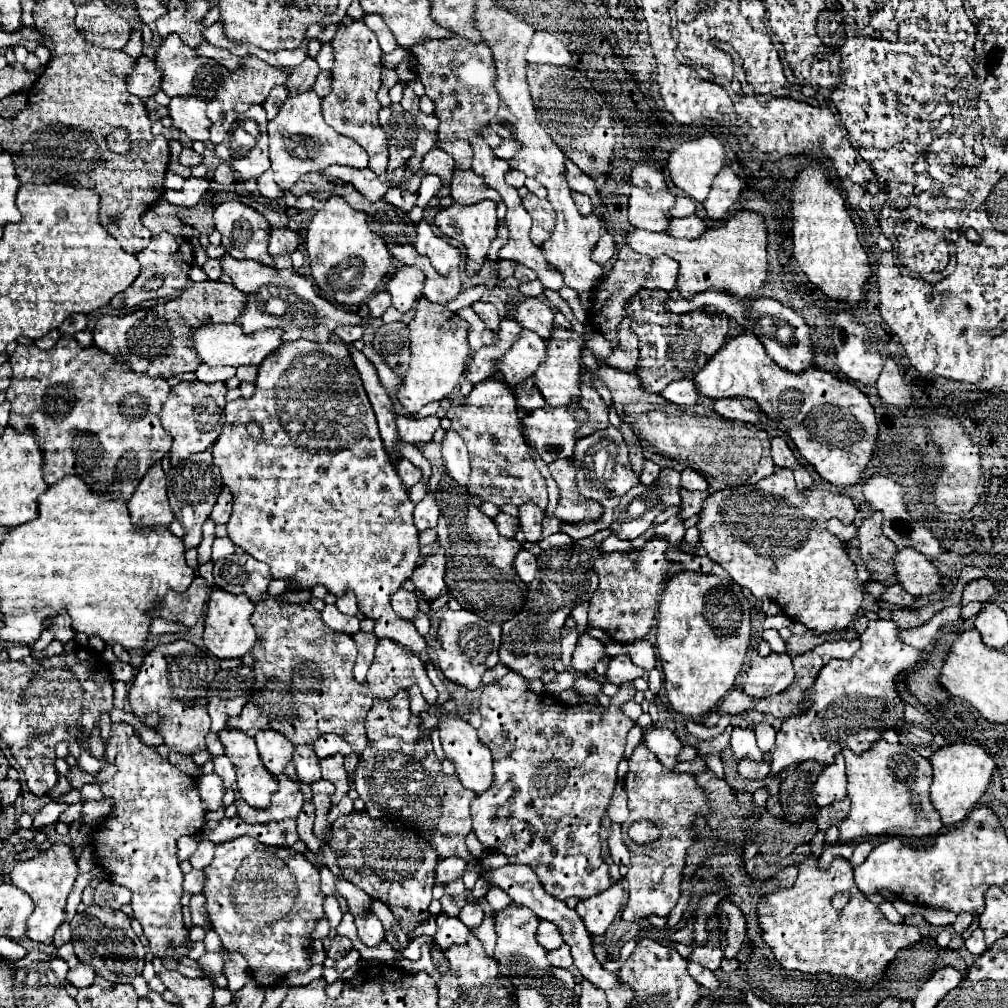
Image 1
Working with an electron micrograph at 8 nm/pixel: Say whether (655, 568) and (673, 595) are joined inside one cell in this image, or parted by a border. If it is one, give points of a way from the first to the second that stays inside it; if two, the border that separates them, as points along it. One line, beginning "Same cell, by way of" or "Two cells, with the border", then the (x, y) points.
Two cells, with the border (653, 634), (657, 625), (657, 609), (659, 608), (662, 592), (666, 589), (666, 582), (672, 576), (680, 573), (682, 568)

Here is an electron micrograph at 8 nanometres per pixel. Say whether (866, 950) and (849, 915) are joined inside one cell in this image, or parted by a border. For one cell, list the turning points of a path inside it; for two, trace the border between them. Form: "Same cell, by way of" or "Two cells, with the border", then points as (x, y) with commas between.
Same cell, by way of (862, 939)

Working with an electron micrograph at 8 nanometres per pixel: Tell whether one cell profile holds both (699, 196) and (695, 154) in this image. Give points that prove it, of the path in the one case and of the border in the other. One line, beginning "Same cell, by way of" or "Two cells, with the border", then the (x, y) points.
Same cell, by way of (698, 175)

